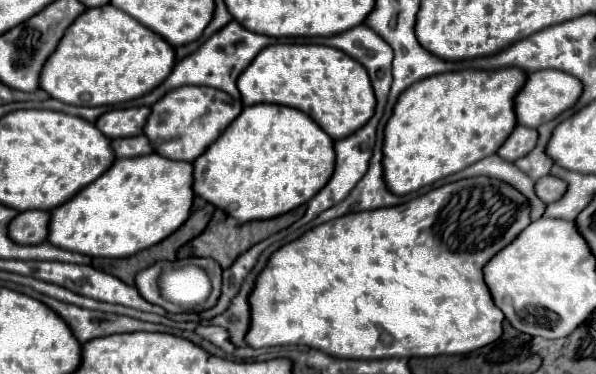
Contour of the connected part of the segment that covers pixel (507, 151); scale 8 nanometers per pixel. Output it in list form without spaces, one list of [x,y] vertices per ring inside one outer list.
[[[517,125],[517,127],[513,129],[513,133],[509,135],[509,139],[499,147],[497,153],[499,153],[505,161],[517,161],[517,159],[521,159],[523,155],[527,155],[535,145],[537,145],[537,129]]]

